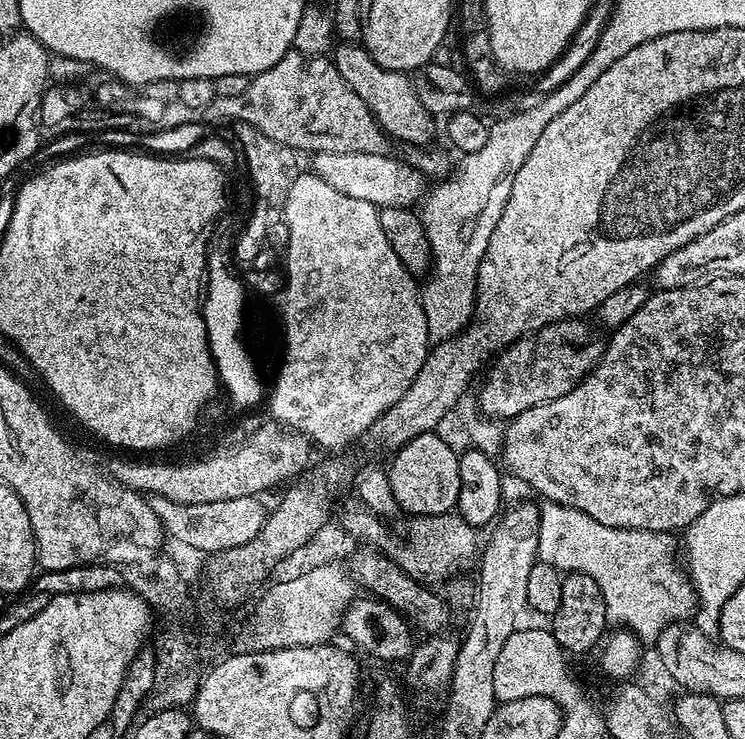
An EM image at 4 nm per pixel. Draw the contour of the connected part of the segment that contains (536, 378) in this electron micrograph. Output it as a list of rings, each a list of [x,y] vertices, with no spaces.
[[[569,318],[559,320],[553,324],[547,324],[509,344],[503,352],[499,353],[491,361],[487,369],[488,377],[480,388],[480,408],[488,418],[511,418],[522,414],[522,410],[530,410],[534,406],[542,406],[546,402],[554,402],[554,398],[562,398],[562,394],[570,394],[574,386],[584,381],[585,376],[596,367],[598,361],[604,356],[606,347],[605,337],[600,337],[594,329],[588,325],[584,318]]]

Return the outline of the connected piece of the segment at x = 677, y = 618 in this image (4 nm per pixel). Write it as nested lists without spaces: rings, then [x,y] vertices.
[[[551,502],[541,503],[539,510],[539,559],[564,574],[590,574],[598,582],[598,590],[602,590],[613,625],[623,626],[642,642],[654,642],[667,624],[687,621],[695,613],[696,591],[678,559],[677,541],[675,544],[669,533],[602,526],[582,510]]]

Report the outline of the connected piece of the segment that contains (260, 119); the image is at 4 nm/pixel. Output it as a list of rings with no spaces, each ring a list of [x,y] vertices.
[[[289,50],[272,68],[265,72],[257,72],[249,79],[246,90],[242,94],[234,94],[234,98],[217,96],[206,110],[206,116],[212,120],[229,120],[250,122],[250,126],[258,126],[266,138],[274,138],[274,142],[282,142],[286,146],[301,153],[317,152],[357,152],[358,154],[385,154],[389,151],[390,137],[379,121],[350,86],[338,74],[335,63],[327,55],[304,55],[302,52]]]

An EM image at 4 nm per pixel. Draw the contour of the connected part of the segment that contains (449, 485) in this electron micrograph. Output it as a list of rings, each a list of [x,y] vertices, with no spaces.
[[[431,432],[424,433],[418,440],[412,440],[403,448],[395,449],[392,465],[387,465],[388,485],[394,494],[397,505],[404,508],[412,516],[435,516],[437,512],[453,511],[456,499],[458,498],[458,462],[459,455],[452,456],[452,448],[444,440],[436,440],[436,434]]]

